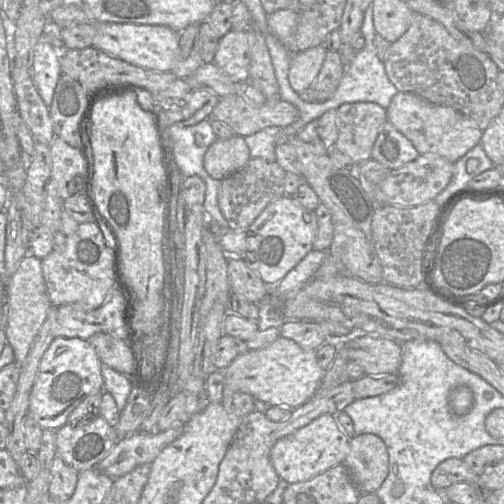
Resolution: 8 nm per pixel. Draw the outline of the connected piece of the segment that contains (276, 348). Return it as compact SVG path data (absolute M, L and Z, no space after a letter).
M282 336L263 348L249 349L237 356L223 372L226 384L231 389L247 393L253 399L262 400L271 406L289 405L293 409L305 403L315 394L325 373L318 364L315 350L304 349L292 339Z

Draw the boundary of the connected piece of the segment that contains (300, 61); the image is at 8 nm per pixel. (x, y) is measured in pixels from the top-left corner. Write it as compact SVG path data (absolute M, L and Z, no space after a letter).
M323 45L291 54L288 80L291 88L299 93L309 88L315 81L327 50Z

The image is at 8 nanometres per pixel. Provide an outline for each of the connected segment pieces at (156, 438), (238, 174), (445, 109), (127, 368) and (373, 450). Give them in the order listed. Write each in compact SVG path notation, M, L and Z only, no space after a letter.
M175 424L165 431L135 432L119 438L112 449L95 467L117 479L144 463L152 463L160 452L183 432L184 424Z
M257 157L250 158L242 168L221 180L218 205L229 228L242 229L250 226L270 202L284 195L285 174L276 161Z
M397 92L386 109L387 120L405 135L419 154L435 153L454 163L481 141L482 132L473 119L450 106L434 104L415 93Z
M103 332L96 333L87 340L95 348L103 364L121 374L130 373L133 360L126 341Z
M367 433L355 435L349 441L350 449L344 464L348 468L361 493L376 492L389 473L389 455L384 441L377 435Z

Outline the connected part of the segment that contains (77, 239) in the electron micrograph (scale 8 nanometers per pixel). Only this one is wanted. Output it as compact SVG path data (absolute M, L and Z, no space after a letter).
M80 223L65 244L41 260L47 293L53 307L78 304L84 310L94 310L108 302L114 292L112 249L107 247L97 223Z

